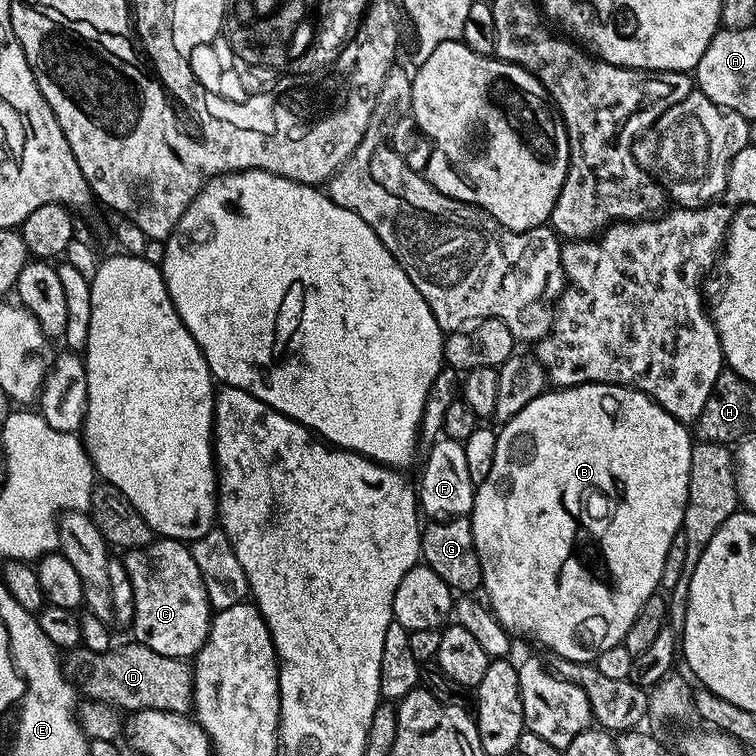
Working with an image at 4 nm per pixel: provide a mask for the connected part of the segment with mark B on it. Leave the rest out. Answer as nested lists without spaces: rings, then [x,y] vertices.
[[[579,384],[573,388],[556,388],[555,390],[545,390],[541,396],[534,398],[534,402],[522,406],[514,418],[510,418],[505,424],[499,425],[496,434],[496,445],[494,446],[494,463],[490,466],[490,474],[486,477],[486,482],[476,485],[476,497],[474,506],[470,513],[472,529],[474,530],[474,546],[478,550],[478,558],[482,566],[482,592],[486,597],[486,603],[491,608],[492,613],[498,618],[498,622],[513,637],[525,636],[528,640],[533,640],[536,644],[541,644],[544,650],[556,652],[562,658],[582,662],[583,664],[593,663],[604,650],[624,643],[626,634],[630,626],[634,626],[634,618],[638,618],[638,610],[646,606],[646,602],[651,596],[657,595],[662,578],[662,566],[666,566],[666,554],[670,554],[670,546],[674,538],[681,535],[683,526],[683,512],[686,510],[688,487],[690,486],[690,464],[691,452],[694,445],[694,436],[689,425],[683,424],[678,418],[674,418],[658,402],[654,402],[637,388],[623,388],[621,384]]]

